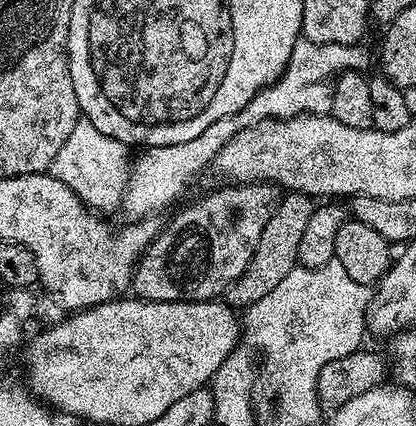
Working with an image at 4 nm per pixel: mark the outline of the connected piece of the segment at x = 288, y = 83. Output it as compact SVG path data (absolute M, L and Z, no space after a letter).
M303 37L294 45L290 53L288 67L272 82L268 87L264 87L254 98L247 103L237 115L232 115L222 121L214 121L198 137L193 137L191 141L178 141L178 145L162 145L161 147L150 147L143 152L141 159L137 158L132 164L132 172L128 175L128 187L124 190L124 202L122 211L128 214L129 220L135 221L151 216L160 211L168 203L172 203L188 187L188 182L203 169L204 166L211 164L215 160L216 154L242 129L261 123L263 119L289 119L295 115L327 115L332 109L332 98L334 97L334 85L336 79L344 71L367 72L368 66L374 63L374 55L364 48L360 43L347 43L338 45L337 43L315 43Z

